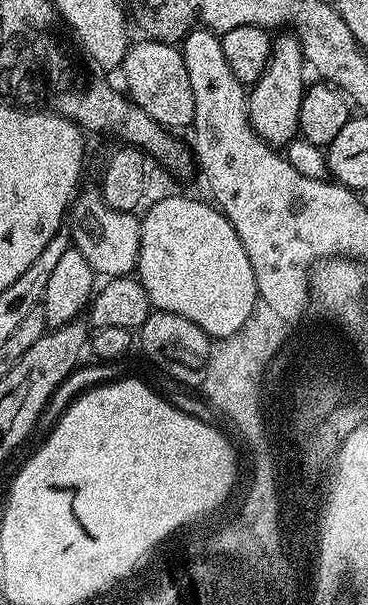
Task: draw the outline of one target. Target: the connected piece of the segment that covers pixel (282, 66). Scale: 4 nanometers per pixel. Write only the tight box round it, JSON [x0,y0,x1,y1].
[246,33,302,149]

